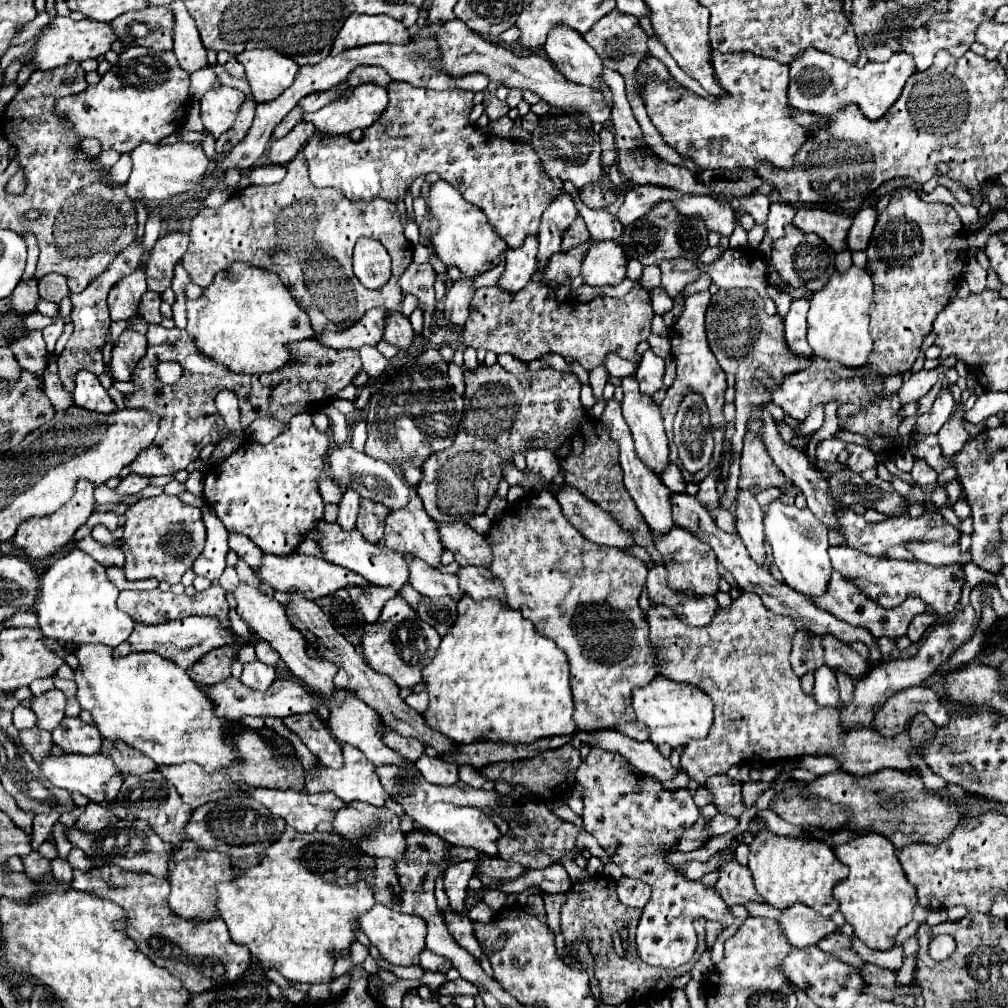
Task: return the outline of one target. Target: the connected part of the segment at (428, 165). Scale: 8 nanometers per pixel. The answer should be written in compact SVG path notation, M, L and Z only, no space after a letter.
M394 81L388 87L390 103L386 111L382 113L382 119L372 123L364 139L352 141L348 135L315 136L306 143L302 149L308 165L310 165L310 181L316 187L336 187L340 189L348 199L364 199L370 201L374 197L384 197L388 201L396 201L404 195L406 187L418 177L436 171L440 179L448 181L452 187L456 187L464 199L468 199L472 205L480 207L484 215L490 219L490 225L494 231L506 241L510 249L522 247L524 239L528 235L536 235L540 227L540 217L544 209L550 205L550 201L560 195L562 181L560 179L548 179L540 167L538 155L532 151L528 143L522 141L488 141L486 135L478 133L474 125L468 121L468 113L474 107L472 91L464 89L450 89L450 91L430 91L422 87L410 87L410 83Z

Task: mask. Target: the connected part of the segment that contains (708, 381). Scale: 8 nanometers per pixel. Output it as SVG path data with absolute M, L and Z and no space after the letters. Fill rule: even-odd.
M702 291L702 293L696 293L696 295L686 297L686 301L684 301L684 311L682 311L680 319L676 319L676 323L672 325L672 333L674 333L674 335L668 335L668 337L670 337L670 343L672 343L672 355L674 355L674 359L678 361L678 373L676 373L674 385L666 391L666 397L664 397L664 400L660 404L664 427L666 427L666 437L668 437L668 441L670 441L670 461L676 463L676 465L682 469L684 481L686 481L686 483L694 483L694 485L698 485L706 475L710 475L710 471L714 471L714 469L718 467L720 457L722 457L722 441L724 441L724 433L726 433L726 427L724 427L724 425L726 425L726 419L724 419L724 415L722 415L724 391L726 391L726 373L722 371L722 367L718 367L718 361L714 359L714 353L710 351L708 341L706 341L705 317L706 309L708 309L709 304L710 293L708 293L708 291ZM688 389L706 395L706 407L708 407L708 413L710 413L710 429L712 429L712 435L714 435L714 455L712 455L712 459L710 459L710 467L704 467L704 469L698 471L698 473L688 473L688 471L682 467L680 457L676 457L676 443L674 443L674 431L672 431L672 421L674 421L678 403L680 403L682 395L684 395Z

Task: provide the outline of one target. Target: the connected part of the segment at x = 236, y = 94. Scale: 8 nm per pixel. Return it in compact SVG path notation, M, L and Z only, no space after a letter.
M218 87L204 93L200 99L200 115L204 127L214 135L214 139L232 127L242 97L244 93L232 87Z

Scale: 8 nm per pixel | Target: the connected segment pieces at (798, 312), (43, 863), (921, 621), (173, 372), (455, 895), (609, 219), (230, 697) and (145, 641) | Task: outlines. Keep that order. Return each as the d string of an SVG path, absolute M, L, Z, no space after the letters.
M794 299L790 307L790 317L784 317L786 345L792 351L796 351L796 355L802 355L802 357L812 355L812 349L806 341L806 313L808 313L808 301Z
M32 851L30 855L24 855L22 861L24 861L24 867L26 867L26 875L28 875L32 881L36 881L36 879L40 879L40 877L44 877L46 873L52 871L52 869L50 869L50 861L44 859L44 857L40 857L36 851Z
M920 613L918 617L914 617L912 619L912 623L910 623L910 627L908 627L908 639L912 641L912 643L916 643L916 641L920 641L920 637L926 633L926 629L932 625L936 621L936 615L934 613Z
M162 361L158 367L156 367L156 375L162 383L166 385L174 385L178 383L178 379L182 377L182 367L174 361Z
M462 861L456 865L450 865L444 871L444 891L450 899L450 905L456 913L464 911L464 899L466 899L466 891L468 891L468 881L474 873L476 863L474 861Z
M564 183L566 187L568 187L568 191L576 191L576 201L578 201L578 209L580 209L580 215L582 215L582 219L586 221L586 227L588 227L588 231L590 231L590 235L592 235L592 241L612 241L612 239L618 239L620 235L622 235L622 223L614 217L614 215L610 215L610 213L606 213L604 209L598 209L598 211L594 211L594 209L590 209L590 207L586 207L580 199L578 199L578 189L574 187L574 185L570 185L570 183Z
M228 677L216 685L208 685L204 691L212 699L214 713L220 719L230 719L230 721L238 721L244 715L288 717L288 715L296 715L296 713L312 713L322 703L322 699L318 699L318 695L310 695L310 689L302 687L302 683L298 683L296 679L276 679L268 691L254 691L254 689L246 687L240 679Z
M190 615L186 619L176 619L176 621L166 621L156 625L142 625L142 623L136 625L130 639L126 639L126 643L122 643L114 651L114 655L128 655L136 651L160 651L162 657L178 663L182 669L188 669L208 651L222 645L232 645L232 643L236 643L236 633L230 627L224 627L220 619Z

